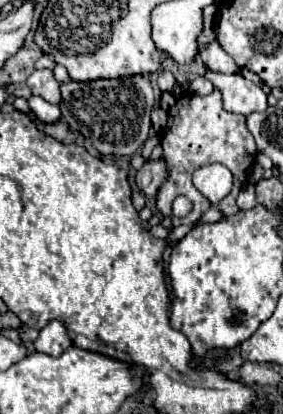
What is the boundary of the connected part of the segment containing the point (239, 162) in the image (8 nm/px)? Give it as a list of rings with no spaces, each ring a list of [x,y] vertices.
[[[215,89],[213,93],[209,93],[205,97],[185,95],[181,99],[177,99],[177,103],[169,109],[169,123],[167,123],[167,129],[161,137],[161,147],[163,147],[163,159],[167,165],[167,179],[161,185],[161,189],[157,191],[157,199],[155,199],[157,209],[163,215],[171,215],[171,205],[177,195],[185,195],[193,203],[191,213],[185,219],[179,219],[175,225],[195,223],[201,217],[201,213],[205,209],[209,209],[209,199],[203,197],[191,183],[191,173],[205,163],[223,163],[235,175],[233,191],[217,207],[225,215],[235,215],[239,211],[235,199],[237,199],[241,187],[249,179],[249,169],[255,165],[257,147],[255,147],[253,135],[245,127],[245,117],[223,109],[221,91]]]

